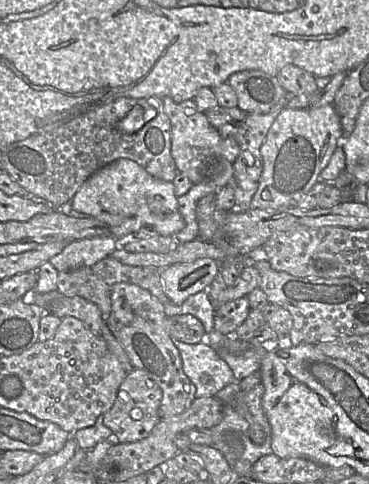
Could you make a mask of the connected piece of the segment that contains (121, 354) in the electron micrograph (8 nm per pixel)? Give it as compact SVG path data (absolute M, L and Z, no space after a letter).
M110 255L91 266L80 267L58 273L58 292L68 297L82 297L99 307L103 318L101 337L106 341L110 351L119 359L127 372L133 370L134 367L132 366L121 343L116 338L117 320L112 311L111 290L117 283L125 282L135 284L148 290L162 304L165 304L169 299L164 293L160 272L161 269L157 267L128 265Z

